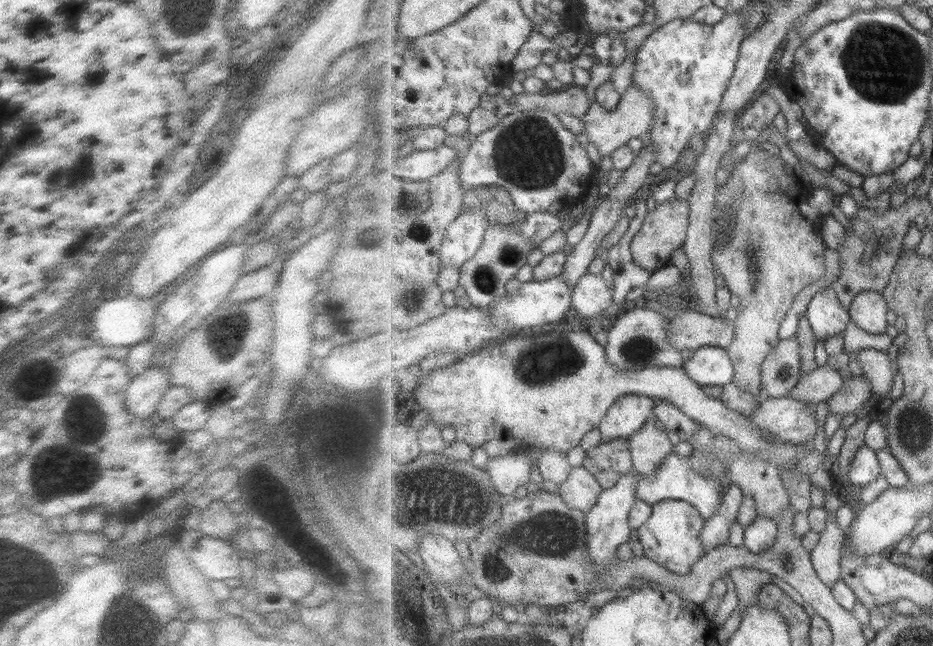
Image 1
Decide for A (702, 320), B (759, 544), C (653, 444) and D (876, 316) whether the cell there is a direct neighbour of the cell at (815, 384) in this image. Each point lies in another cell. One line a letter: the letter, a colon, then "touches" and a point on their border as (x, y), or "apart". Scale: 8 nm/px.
A: apart
B: apart
C: apart
D: apart

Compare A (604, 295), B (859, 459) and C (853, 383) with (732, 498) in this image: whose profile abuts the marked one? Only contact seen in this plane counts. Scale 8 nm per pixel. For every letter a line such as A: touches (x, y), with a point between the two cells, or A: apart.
A: apart
B: apart
C: apart

